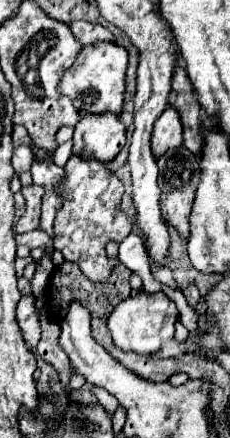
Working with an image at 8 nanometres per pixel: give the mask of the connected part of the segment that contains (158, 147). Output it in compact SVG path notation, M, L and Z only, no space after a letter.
M169 105L163 111L163 115L155 121L151 149L153 149L153 155L159 157L165 151L169 151L173 147L181 147L181 145L183 145L183 125L181 125L177 109Z

